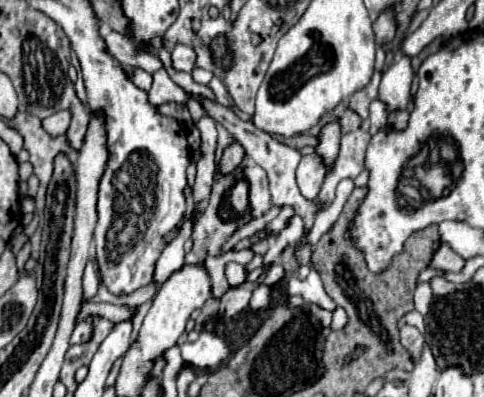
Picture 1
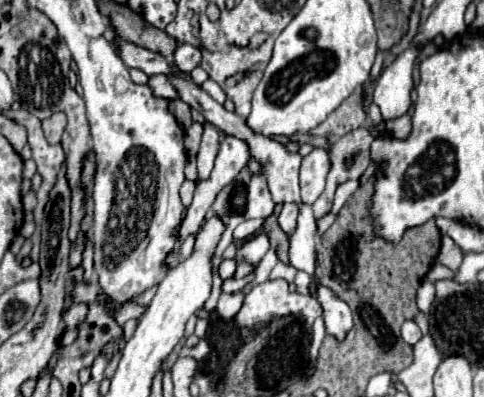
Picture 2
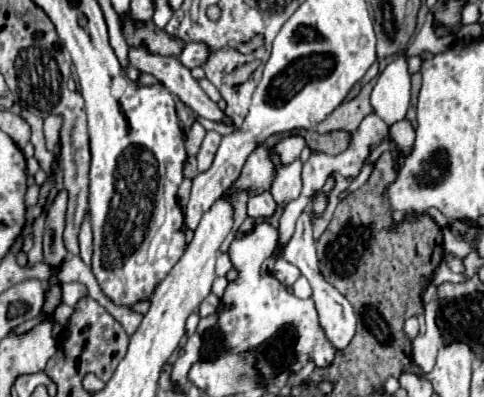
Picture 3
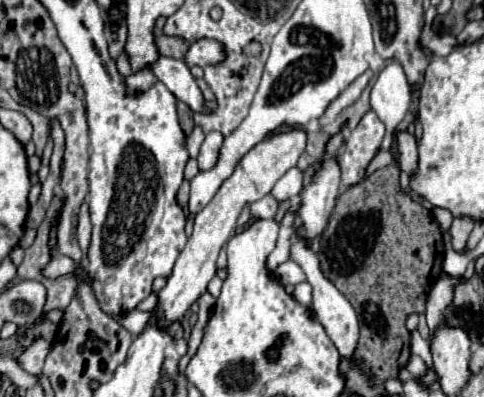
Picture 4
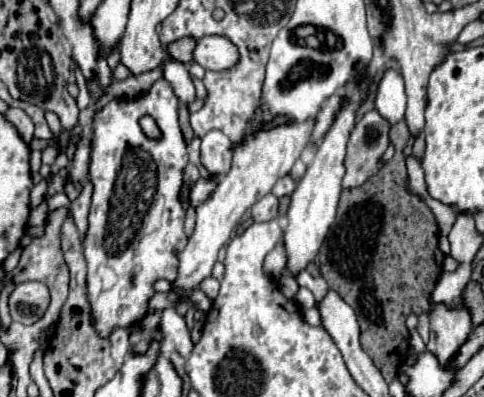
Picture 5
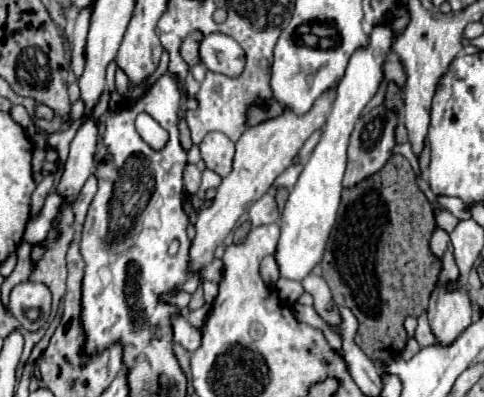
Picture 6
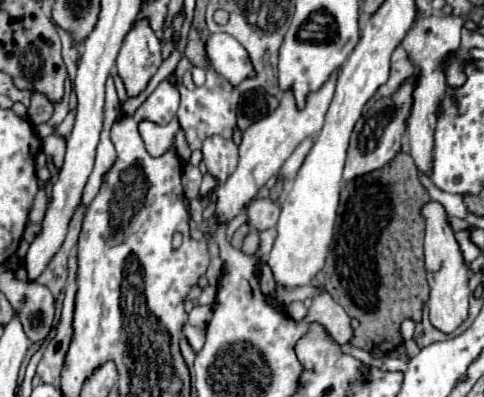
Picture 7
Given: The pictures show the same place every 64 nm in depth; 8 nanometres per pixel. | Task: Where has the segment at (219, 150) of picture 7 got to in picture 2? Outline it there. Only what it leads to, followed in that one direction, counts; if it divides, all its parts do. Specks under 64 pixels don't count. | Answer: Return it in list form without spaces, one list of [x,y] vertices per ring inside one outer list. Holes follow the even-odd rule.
[[[204,122],[202,126],[204,126],[204,134],[198,152],[198,182],[208,180],[218,154],[218,130],[210,122]]]

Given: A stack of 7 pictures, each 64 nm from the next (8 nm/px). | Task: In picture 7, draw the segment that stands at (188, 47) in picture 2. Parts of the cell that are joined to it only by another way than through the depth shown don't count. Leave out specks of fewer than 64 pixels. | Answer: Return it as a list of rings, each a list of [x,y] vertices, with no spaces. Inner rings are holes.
[[[210,34],[206,42],[206,56],[210,68],[232,84],[238,84],[240,80],[252,76],[248,52],[236,38],[228,34]]]

